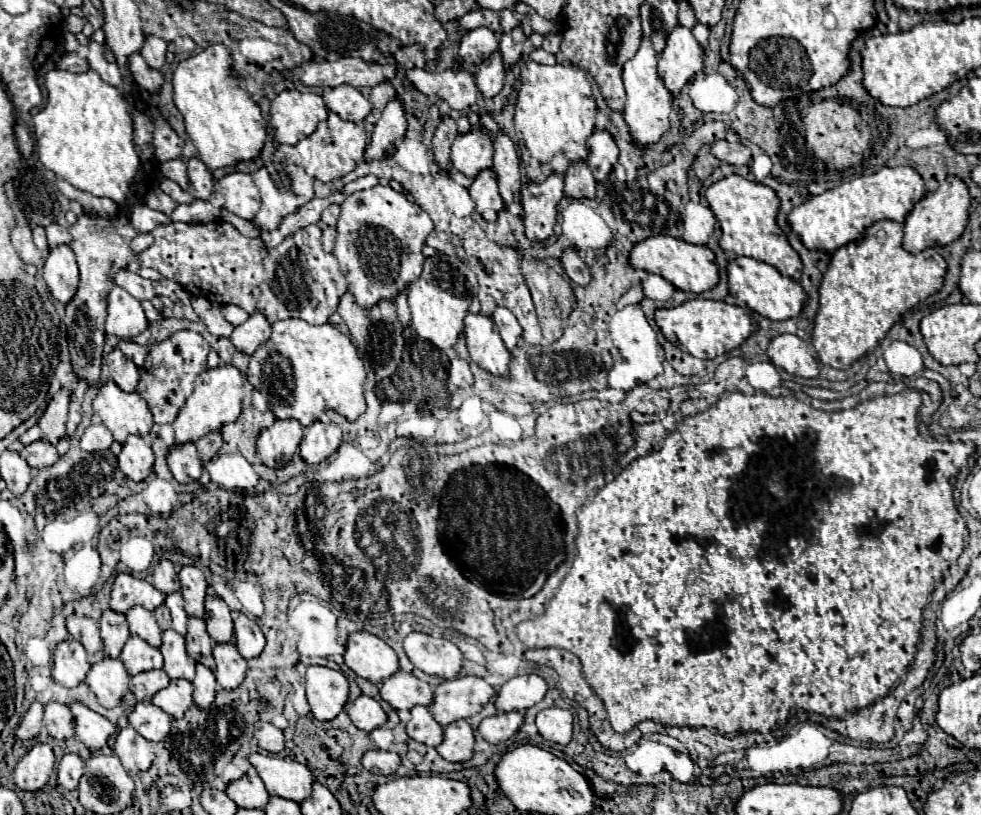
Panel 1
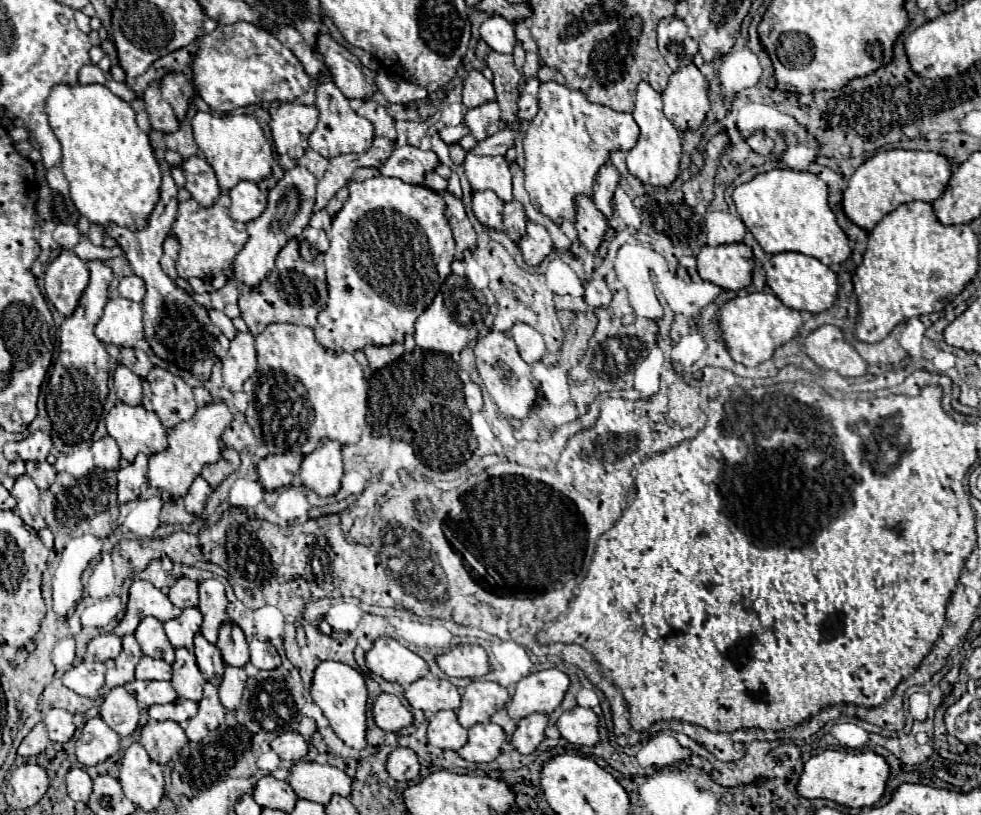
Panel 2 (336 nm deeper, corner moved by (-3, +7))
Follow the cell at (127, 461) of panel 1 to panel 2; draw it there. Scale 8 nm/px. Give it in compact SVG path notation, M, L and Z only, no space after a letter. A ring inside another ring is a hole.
M137 454L137 458L117 472L117 494L119 502L131 502L139 498L141 486L147 482L147 456Z

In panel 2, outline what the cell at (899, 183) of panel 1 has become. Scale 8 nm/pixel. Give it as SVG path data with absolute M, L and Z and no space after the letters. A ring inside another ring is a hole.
M889 150L875 154L871 160L863 162L857 172L849 178L847 188L843 190L841 208L845 216L863 228L865 232L871 232L883 216L893 212L897 206L921 200L921 202L935 202L947 182L951 178L951 164L945 160L945 156L935 152L919 152L919 150Z

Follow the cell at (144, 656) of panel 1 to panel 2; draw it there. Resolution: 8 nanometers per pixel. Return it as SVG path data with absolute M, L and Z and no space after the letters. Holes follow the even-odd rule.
M143 656L135 668L135 678L139 680L171 680L171 664L165 660L155 660Z

